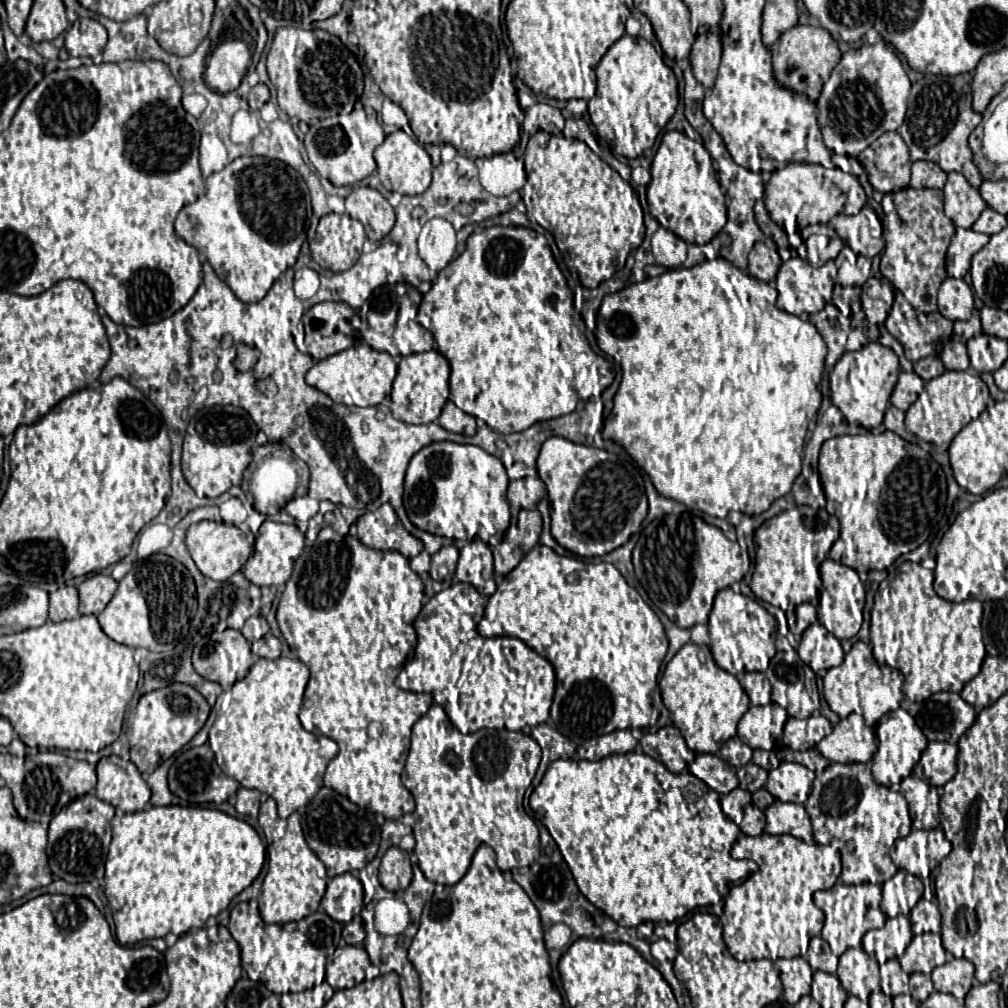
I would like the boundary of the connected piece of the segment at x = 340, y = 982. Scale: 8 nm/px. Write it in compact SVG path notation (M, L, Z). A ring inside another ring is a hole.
M344 945L334 951L334 957L326 963L326 981L334 991L348 989L364 981L364 969L370 965L364 947Z

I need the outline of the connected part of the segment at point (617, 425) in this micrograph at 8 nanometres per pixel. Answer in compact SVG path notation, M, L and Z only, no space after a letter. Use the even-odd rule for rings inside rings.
M718 257L714 261L704 261L690 269L678 267L668 269L658 277L648 277L642 283L634 283L624 287L618 293L606 295L596 321L596 339L600 350L622 365L622 383L618 393L614 395L612 415L604 421L602 437L620 443L628 455L650 475L656 491L668 499L686 503L692 509L700 509L710 517L724 519L728 511L740 511L744 515L760 515L764 509L772 505L778 497L786 495L802 469L802 451L804 439L808 431L808 421L812 421L820 409L822 395L818 383L824 371L826 343L822 335L810 321L802 321L796 315L780 311L776 305L776 289L768 283L762 283L738 267L730 265L730 261Z

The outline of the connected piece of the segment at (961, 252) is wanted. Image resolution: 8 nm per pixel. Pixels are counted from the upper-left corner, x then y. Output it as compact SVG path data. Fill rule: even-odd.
M956 229L946 255L946 269L950 277L962 279L970 271L970 261L990 241L988 235L976 233L972 229Z

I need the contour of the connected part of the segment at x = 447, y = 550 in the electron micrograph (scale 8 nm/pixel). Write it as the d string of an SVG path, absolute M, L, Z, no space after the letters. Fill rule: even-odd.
M454 545L442 547L438 553L432 555L432 563L430 563L432 579L434 581L452 579L454 577L454 569L456 569L456 561L458 561L458 549ZM440 569L446 569L446 575Z

